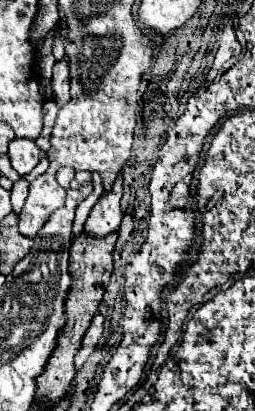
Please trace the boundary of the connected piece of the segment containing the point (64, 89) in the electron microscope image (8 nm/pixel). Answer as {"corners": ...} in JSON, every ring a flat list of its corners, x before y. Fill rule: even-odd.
{"corners":[[63,57,61,61,55,63,55,67,53,67,53,79,51,79,53,91,55,91,55,95,57,95,55,103,57,103,59,107,63,107,63,105,69,101,69,83,71,83,69,57]]}

